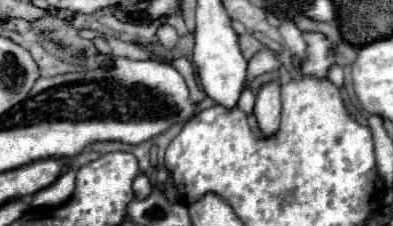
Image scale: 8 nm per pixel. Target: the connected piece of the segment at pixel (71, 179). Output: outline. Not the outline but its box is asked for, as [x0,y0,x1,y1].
[31,170,75,206]

